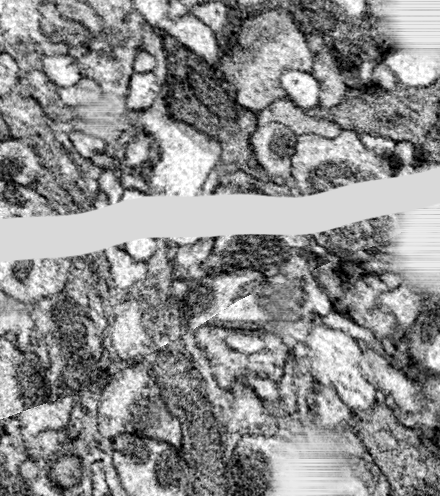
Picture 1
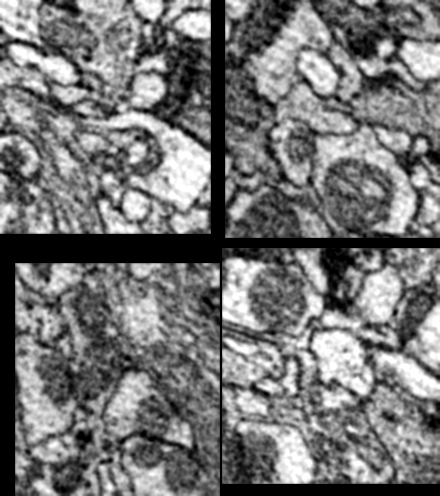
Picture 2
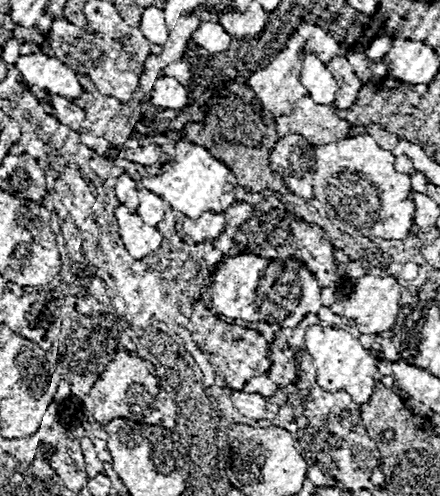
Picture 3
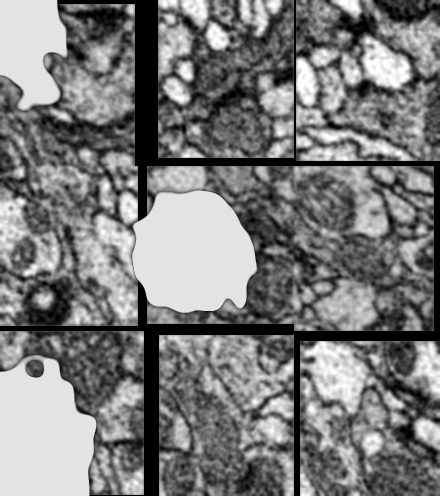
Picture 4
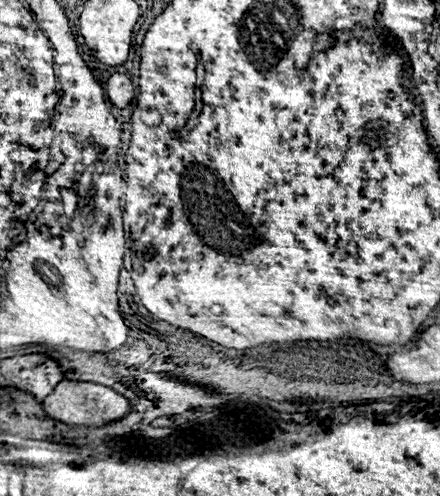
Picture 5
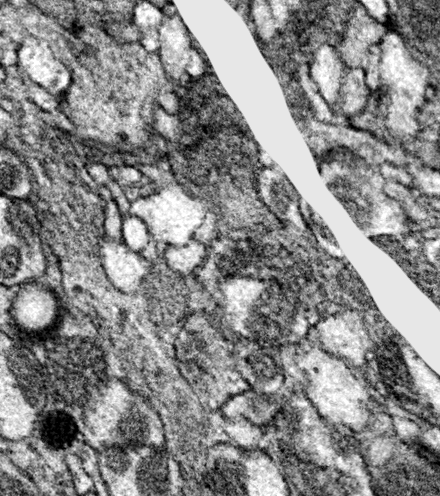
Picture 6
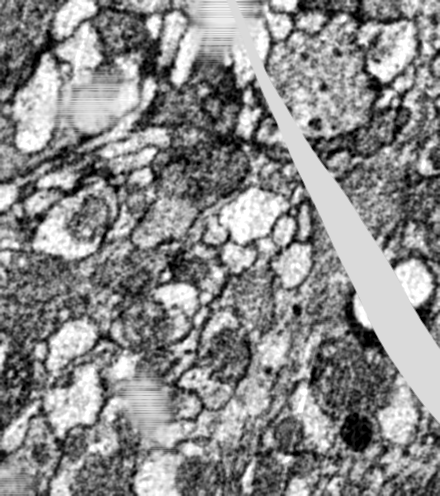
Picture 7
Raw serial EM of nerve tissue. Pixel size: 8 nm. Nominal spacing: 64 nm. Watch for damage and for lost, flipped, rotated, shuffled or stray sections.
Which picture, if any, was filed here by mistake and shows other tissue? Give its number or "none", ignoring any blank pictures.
5

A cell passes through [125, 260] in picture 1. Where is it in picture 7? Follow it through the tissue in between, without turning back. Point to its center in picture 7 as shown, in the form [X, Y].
[291, 267]

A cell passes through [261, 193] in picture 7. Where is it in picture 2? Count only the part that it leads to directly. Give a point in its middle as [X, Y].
[184, 174]

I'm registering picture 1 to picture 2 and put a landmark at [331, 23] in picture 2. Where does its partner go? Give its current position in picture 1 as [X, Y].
[314, 43]

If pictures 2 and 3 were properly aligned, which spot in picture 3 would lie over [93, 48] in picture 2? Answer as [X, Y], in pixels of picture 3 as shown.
[105, 69]

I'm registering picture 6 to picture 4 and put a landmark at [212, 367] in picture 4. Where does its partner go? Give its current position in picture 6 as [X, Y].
[180, 362]

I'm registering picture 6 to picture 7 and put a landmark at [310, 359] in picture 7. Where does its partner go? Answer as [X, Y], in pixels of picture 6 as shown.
[108, 361]

